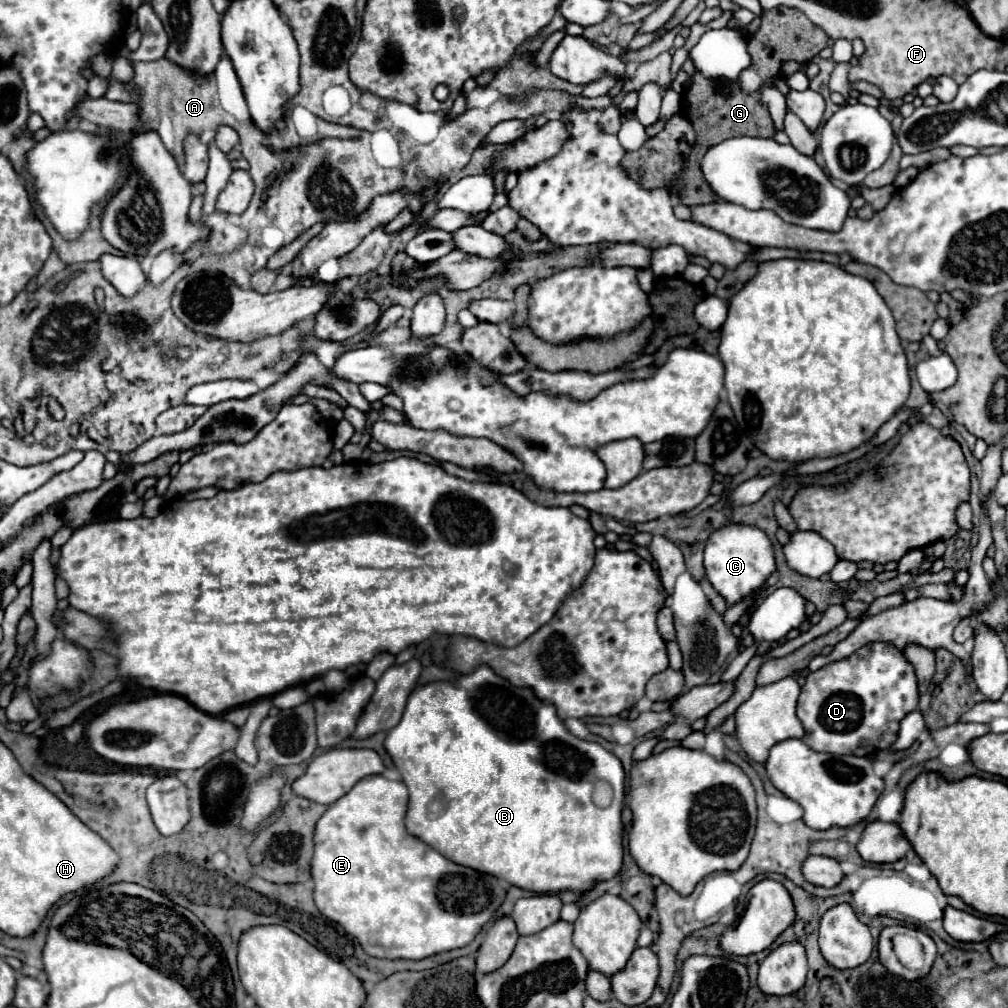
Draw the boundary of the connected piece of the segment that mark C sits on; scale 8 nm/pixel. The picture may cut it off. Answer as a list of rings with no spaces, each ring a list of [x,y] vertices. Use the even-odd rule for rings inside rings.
[[[727,525],[715,531],[705,547],[705,571],[709,583],[727,599],[729,605],[735,605],[753,591],[759,591],[765,579],[775,571],[773,545],[769,537],[751,525]]]

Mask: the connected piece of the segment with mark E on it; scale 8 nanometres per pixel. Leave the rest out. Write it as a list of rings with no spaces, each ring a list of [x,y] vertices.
[[[383,775],[363,777],[349,793],[345,793],[345,797],[339,797],[333,805],[327,807],[327,811],[317,821],[315,835],[313,835],[315,849],[313,849],[313,861],[311,861],[311,879],[315,883],[313,899],[315,899],[317,909],[327,919],[339,923],[349,935],[359,939],[365,953],[369,953],[373,957],[383,957],[383,959],[425,959],[425,957],[431,957],[431,955],[443,953],[443,951],[465,947],[469,941],[473,941],[473,935],[477,935],[479,929],[493,917],[493,913],[497,911],[497,907],[505,899],[505,885],[499,879],[495,879],[493,875],[479,873],[479,871],[469,869],[469,867],[461,867],[461,865],[449,861],[447,857],[443,857],[441,853],[437,853],[435,849],[421,843],[417,837],[409,835],[407,829],[405,829],[405,823],[403,823],[405,811],[407,811],[407,801],[409,801],[407,789],[405,789],[405,785],[401,781],[389,781]]]

